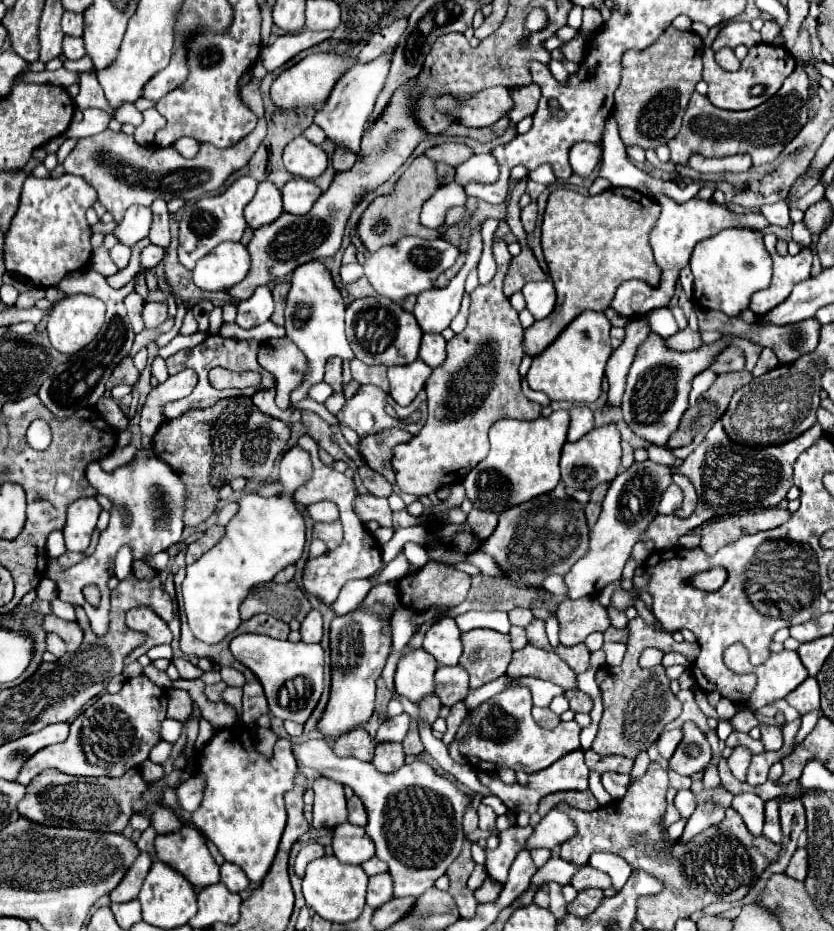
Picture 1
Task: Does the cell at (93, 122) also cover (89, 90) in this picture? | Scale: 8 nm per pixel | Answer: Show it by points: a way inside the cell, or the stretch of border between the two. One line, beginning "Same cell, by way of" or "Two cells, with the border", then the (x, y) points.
Two cells, with the border (83, 112), (87, 108), (93, 107), (101, 109), (103, 112), (109, 114)

